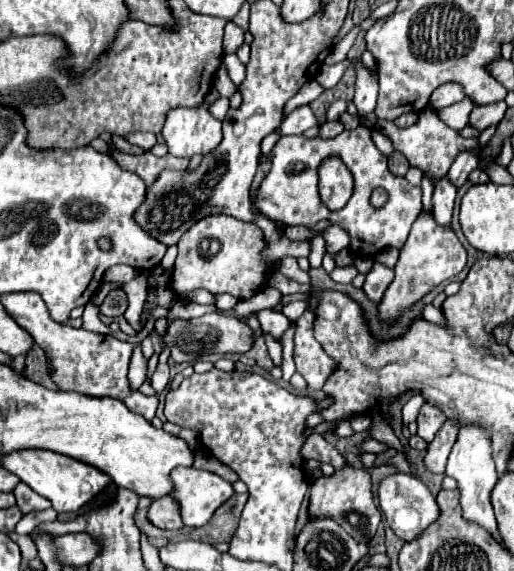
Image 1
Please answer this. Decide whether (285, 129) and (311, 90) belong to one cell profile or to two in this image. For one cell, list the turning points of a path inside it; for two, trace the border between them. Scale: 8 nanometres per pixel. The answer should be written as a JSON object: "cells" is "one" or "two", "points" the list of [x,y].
{"cells":"two","points":[[285,119],[294,108],[304,106],[304,104],[310,105]]}

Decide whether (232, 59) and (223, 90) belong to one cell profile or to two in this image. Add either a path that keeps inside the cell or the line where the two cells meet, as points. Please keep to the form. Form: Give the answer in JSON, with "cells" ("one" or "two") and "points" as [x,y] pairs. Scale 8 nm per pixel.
{"cells":"two","points":[[223,63],[227,67],[227,73],[229,75],[229,78],[231,78],[233,84],[235,84],[235,86],[237,87]]}

